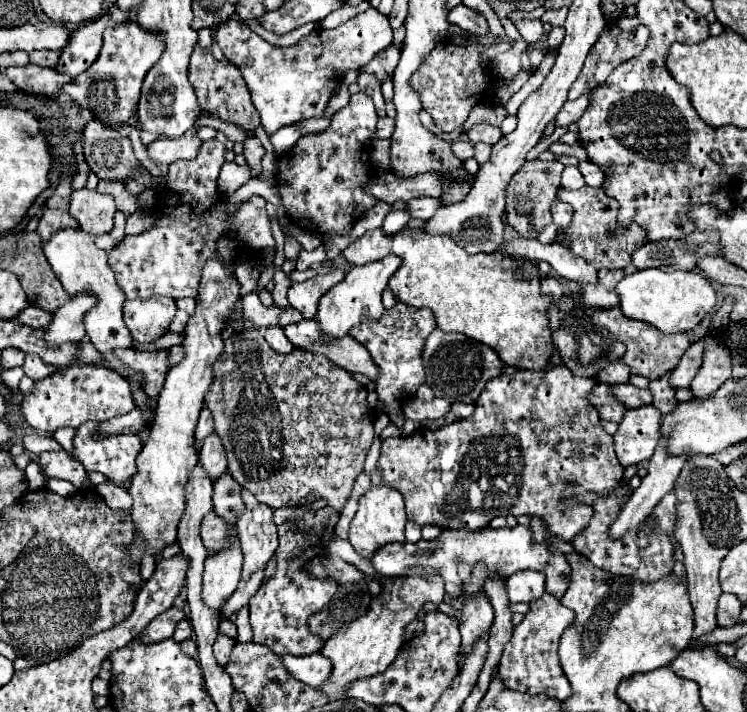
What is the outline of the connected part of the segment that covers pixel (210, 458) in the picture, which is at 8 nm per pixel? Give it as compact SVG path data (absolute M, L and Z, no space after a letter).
M211 434L207 436L205 444L199 450L199 462L205 468L205 472L209 474L211 480L217 480L221 476L221 472L227 470L227 458L225 458L225 450L221 446L221 440Z

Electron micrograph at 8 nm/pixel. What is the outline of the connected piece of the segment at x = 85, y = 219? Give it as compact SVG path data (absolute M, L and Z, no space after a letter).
M75 190L69 202L69 214L79 222L79 226L93 234L105 234L113 230L113 216L117 212L115 200L109 194L99 194L97 190Z

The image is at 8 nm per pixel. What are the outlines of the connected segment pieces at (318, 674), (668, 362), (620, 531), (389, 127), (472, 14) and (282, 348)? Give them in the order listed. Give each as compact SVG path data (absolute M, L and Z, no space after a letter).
M319 652L305 656L281 656L285 668L301 682L309 686L317 686L331 674L331 662L323 658Z
M613 308L613 310L595 310L593 316L591 316L591 320L593 320L593 324L603 326L605 330L609 330L613 336L617 336L625 344L627 350L625 350L625 356L621 356L621 362L625 362L631 368L631 374L645 376L647 380L659 380L661 376L669 374L677 366L677 362L681 360L681 356L685 354L685 350L691 346L687 334L683 334L683 332L665 334L665 332L653 328L651 324L625 318L619 308Z
M661 440L659 444L657 444L657 448L655 448L655 454L651 456L651 464L649 464L649 474L643 478L643 482L641 482L641 486L637 488L637 490L633 490L633 496L631 496L631 500L621 508L621 512L619 512L619 516L617 516L617 520L611 524L611 528L609 528L609 538L621 538L621 536L625 536L631 528L639 528L645 520L647 520L647 516L653 512L653 508L657 506L657 502L673 488L673 484L675 484L675 480L677 480L677 476L679 476L679 472L681 472L681 468L683 468L683 464L685 464L685 458L687 456L667 456L665 454L665 442Z
M387 116L379 118L377 132L375 132L375 134L377 134L377 138L391 138L393 130L395 130L395 120L393 120L393 118L387 118Z
M465 4L455 6L455 8L449 12L447 22L449 22L449 24L459 26L459 28L461 28L461 30L465 30L465 32L477 34L477 36L489 36L489 34L491 34L491 30L489 30L489 26L487 26L485 16L483 16L483 14L479 14L477 10L467 8Z
M281 326L267 328L267 330L265 330L265 340L267 340L269 346L271 346L275 352L279 352L279 354L289 354L289 352L293 352L293 348L295 348L295 346L285 338Z

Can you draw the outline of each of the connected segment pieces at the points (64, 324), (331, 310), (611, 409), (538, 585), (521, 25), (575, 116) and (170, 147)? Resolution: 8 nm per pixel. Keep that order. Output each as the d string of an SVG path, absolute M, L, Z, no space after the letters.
M79 292L69 298L61 308L57 308L51 316L51 324L45 328L45 344L49 348L59 348L65 342L79 344L85 336L85 314L97 304L97 296L93 292Z
M387 256L379 262L371 262L371 264L365 264L365 266L355 266L347 272L347 276L337 284L333 286L321 300L319 300L319 306L317 306L317 324L319 324L319 330L325 338L331 338L331 340L337 340L337 338L343 338L349 334L349 330L359 324L363 320L363 312L367 310L367 318L369 320L377 320L383 316L385 308L381 304L381 292L387 288L387 282L389 278L393 276L393 272L399 268L401 260L397 256Z
M595 384L593 392L589 394L589 402L597 408L601 418L611 420L611 422L619 422L621 416L625 414L625 410L627 410L619 400L615 400L609 394L609 386L607 384Z
M531 570L515 572L513 576L509 576L505 586L509 600L533 602L537 600L537 596L545 592L545 574L541 576L541 572L531 572Z
M521 18L521 20L515 20L513 24L515 24L517 32L523 36L523 40L529 42L529 44L537 44L537 42L545 36L545 32L543 32L543 22L541 22L541 20Z
M583 94L581 98L577 100L567 100L561 108L561 112L555 116L555 126L569 126L573 122L577 122L581 118L581 114L585 112L589 100L587 100L587 94Z
M193 126L179 140L161 138L161 140L151 142L147 146L147 154L157 164L171 164L175 160L195 158L199 146L201 146L201 139L198 136L198 128Z

